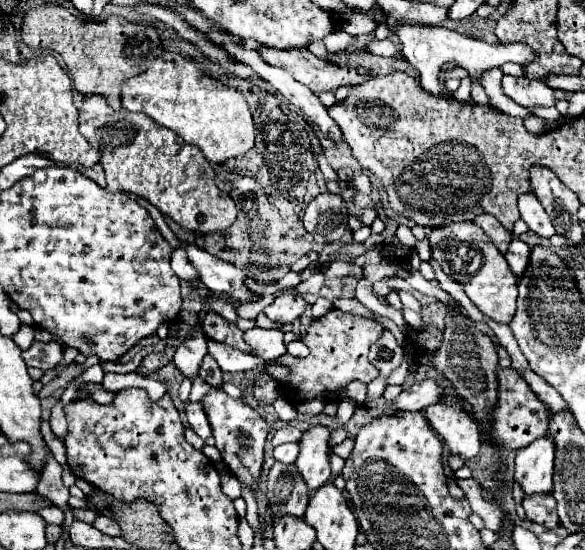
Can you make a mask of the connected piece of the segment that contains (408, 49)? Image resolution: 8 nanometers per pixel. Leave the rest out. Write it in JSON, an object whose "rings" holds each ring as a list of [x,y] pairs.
{"rings":[[[401,23],[397,27],[397,35],[401,39],[401,53],[403,57],[417,67],[417,71],[421,73],[421,85],[425,87],[425,91],[433,93],[433,81],[439,75],[439,69],[443,63],[451,61],[451,59],[465,59],[465,61],[481,61],[481,69],[493,69],[503,65],[505,61],[529,61],[533,59],[533,51],[529,47],[523,47],[519,43],[515,45],[489,45],[485,41],[477,41],[473,37],[461,35],[457,31],[445,29],[445,27],[433,27],[433,25],[417,25],[417,23]]]}

